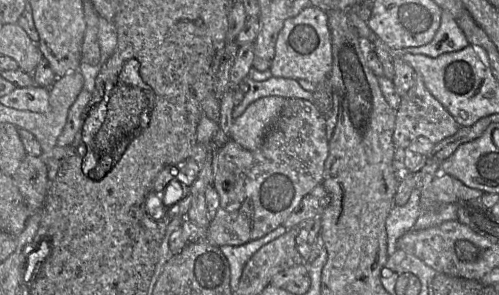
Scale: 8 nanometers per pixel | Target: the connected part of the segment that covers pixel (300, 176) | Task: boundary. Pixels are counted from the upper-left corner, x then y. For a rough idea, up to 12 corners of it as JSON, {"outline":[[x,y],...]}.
{"outline":[[286,99],[253,151],[229,140],[206,239],[283,225],[323,182],[325,117]]}

